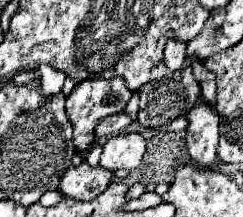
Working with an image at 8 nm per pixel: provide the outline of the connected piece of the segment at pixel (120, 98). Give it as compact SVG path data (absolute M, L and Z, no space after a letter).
M123 77L85 79L73 89L73 93L67 97L67 115L73 123L73 143L75 143L77 151L81 151L81 153L89 151L89 143L95 141L95 133L89 133L89 131L95 131L95 127L99 125L101 119L123 111L125 105L129 103L131 95L133 93L127 89Z

